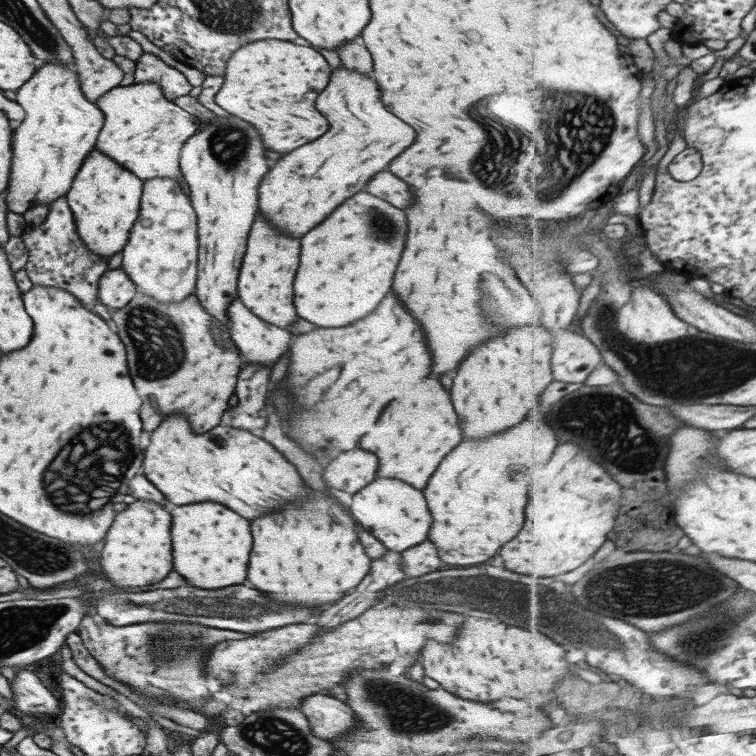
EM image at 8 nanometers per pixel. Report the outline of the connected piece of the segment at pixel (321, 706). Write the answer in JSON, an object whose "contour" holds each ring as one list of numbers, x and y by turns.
{"contour":[[305,696,301,702,301,712,308,720,312,735,327,742,334,742,335,737,345,733,350,734,350,730,356,725,353,712,331,696]]}

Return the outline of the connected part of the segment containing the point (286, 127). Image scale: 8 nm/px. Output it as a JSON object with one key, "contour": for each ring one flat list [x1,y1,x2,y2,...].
{"contour":[[261,40,245,44,231,54,214,102,229,114,253,124,267,150,285,154,319,138,327,130,327,120,313,106,327,80,329,66,313,48,279,40]]}

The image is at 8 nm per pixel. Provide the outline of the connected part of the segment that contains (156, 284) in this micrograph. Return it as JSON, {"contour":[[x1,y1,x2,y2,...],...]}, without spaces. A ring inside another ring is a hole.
{"contour":[[153,177,142,181,139,210,135,222,130,226,127,242,121,250,120,267,137,290,157,302,183,301,195,292,197,266,197,217,189,197,181,191,180,182,173,177]]}

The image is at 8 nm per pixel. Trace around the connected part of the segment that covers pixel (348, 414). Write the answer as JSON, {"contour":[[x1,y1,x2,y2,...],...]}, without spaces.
{"contour":[[387,292,385,298,381,298,381,302,377,304,377,310,373,310,369,316,356,320,351,324,344,327,335,328,321,328,321,330,310,330,303,334,295,334,297,339,290,347,289,366,287,366,287,374,289,374,289,380,287,380,287,388,289,388,289,394,293,394,295,398,295,414,291,414,291,420,289,420,289,432,291,432,291,438,299,444,307,444,309,446,309,452,311,454,321,454,321,457,336,457,337,454,343,452,343,450,351,450,355,448,357,442,353,442,353,438,357,440,361,434,365,434,365,430,369,430,369,422,373,422,373,418,377,418,377,414,381,412,381,408,391,402,393,398,399,398,403,396,411,386,415,386,417,382,421,382,421,378,425,378,431,370,431,354,427,352,425,348,425,338,423,338,423,330,419,326,419,322,401,306,399,298,393,294,393,292]]}

